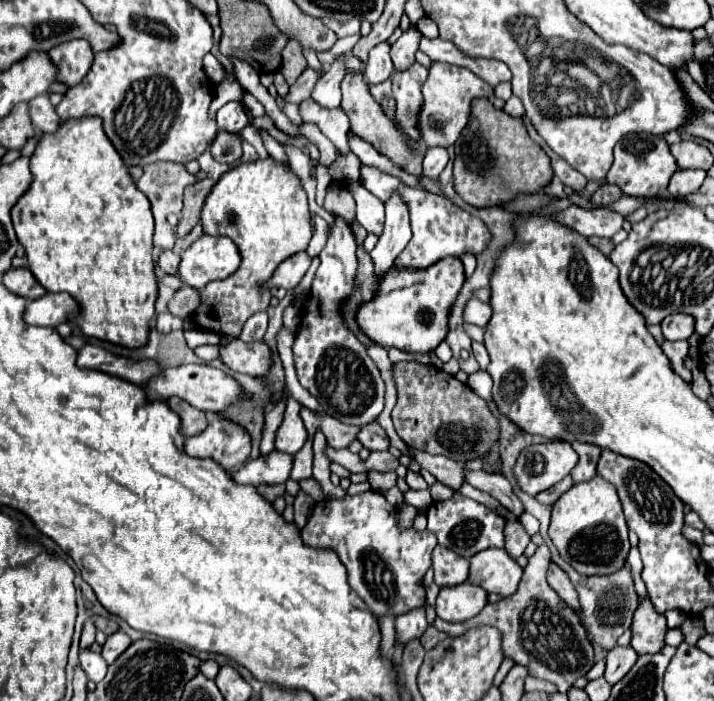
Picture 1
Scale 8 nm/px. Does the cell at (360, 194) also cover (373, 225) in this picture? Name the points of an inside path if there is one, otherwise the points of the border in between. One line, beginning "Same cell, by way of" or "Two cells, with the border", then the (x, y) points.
Same cell, by way of (369, 210)

